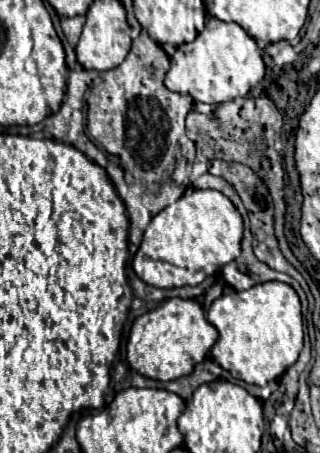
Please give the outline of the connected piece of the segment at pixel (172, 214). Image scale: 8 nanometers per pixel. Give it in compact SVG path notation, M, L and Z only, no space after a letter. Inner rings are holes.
M186 189L186 193L162 209L148 225L132 267L136 275L160 289L200 285L208 275L240 257L242 215L228 197L214 189Z

